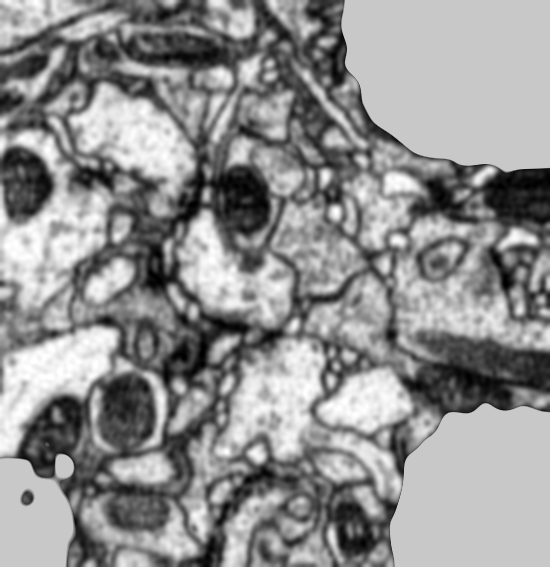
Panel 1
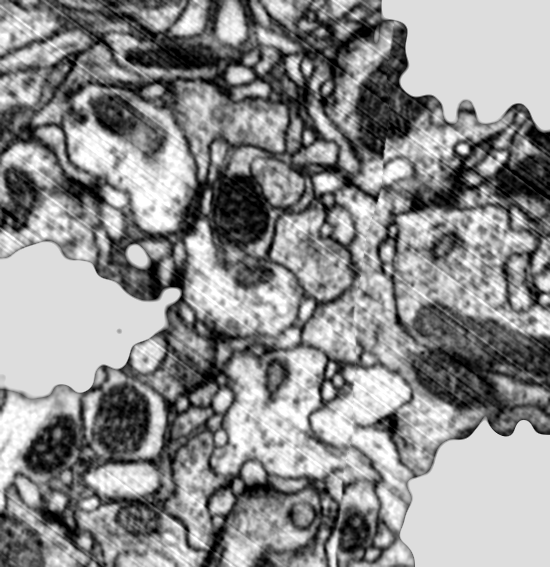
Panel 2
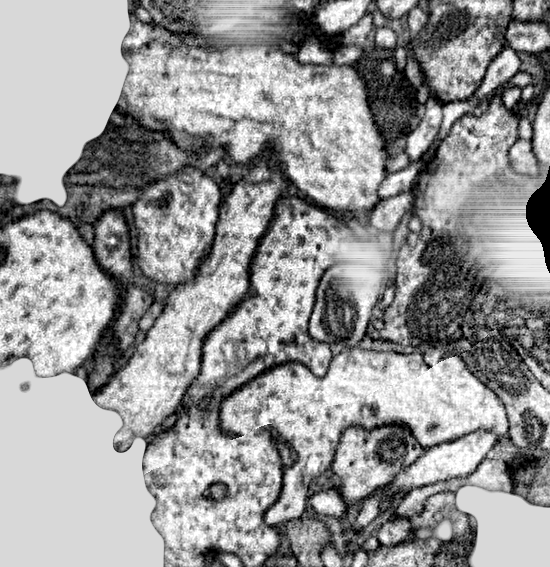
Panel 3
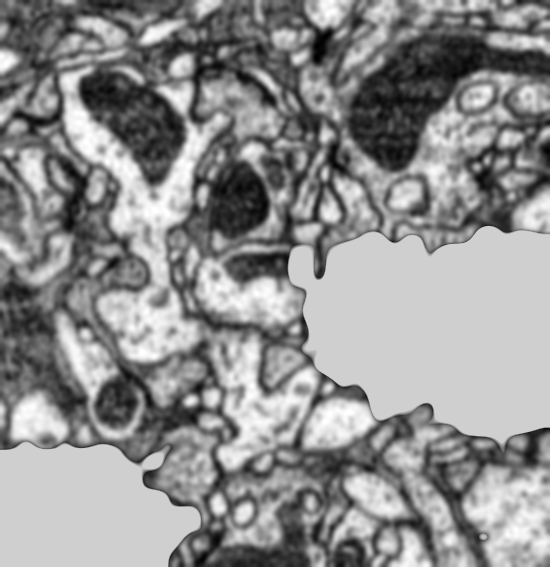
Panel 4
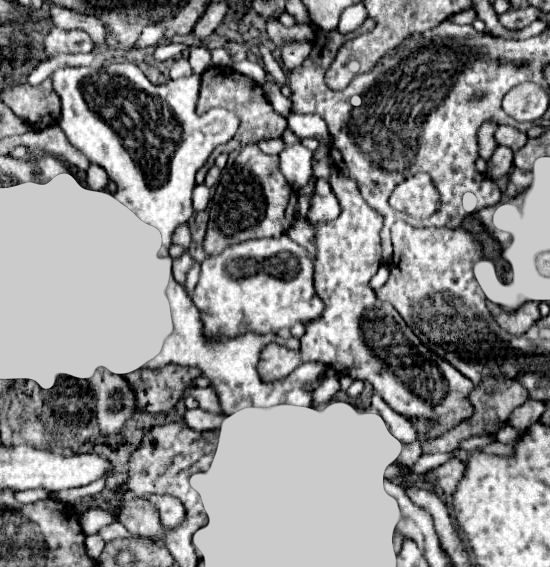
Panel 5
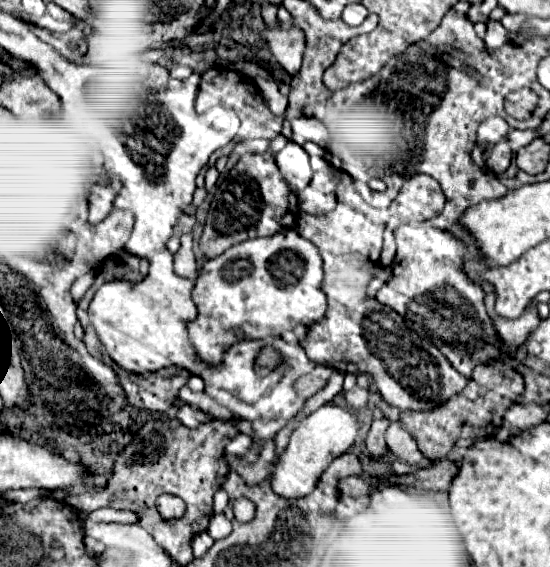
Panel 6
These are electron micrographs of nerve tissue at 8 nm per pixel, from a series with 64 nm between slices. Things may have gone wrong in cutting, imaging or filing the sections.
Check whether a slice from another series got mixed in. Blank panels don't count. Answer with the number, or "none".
3

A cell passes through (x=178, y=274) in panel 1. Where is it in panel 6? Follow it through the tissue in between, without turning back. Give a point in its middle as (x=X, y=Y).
(x=269, y=285)

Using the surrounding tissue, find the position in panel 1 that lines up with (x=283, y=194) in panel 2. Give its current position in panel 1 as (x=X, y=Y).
(x=284, y=182)

